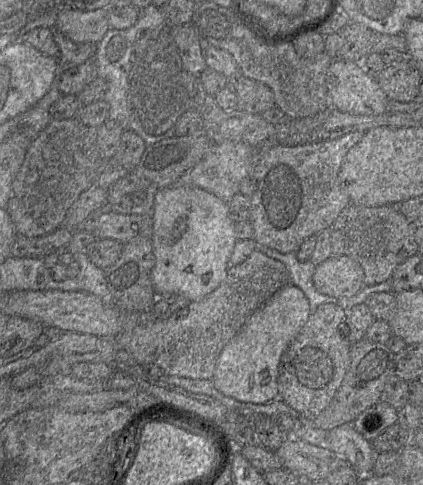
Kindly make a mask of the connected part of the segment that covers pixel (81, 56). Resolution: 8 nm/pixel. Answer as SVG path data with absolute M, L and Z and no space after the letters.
M58 30L53 31L53 38L59 47L58 74L84 63L96 53L97 44L74 42Z

